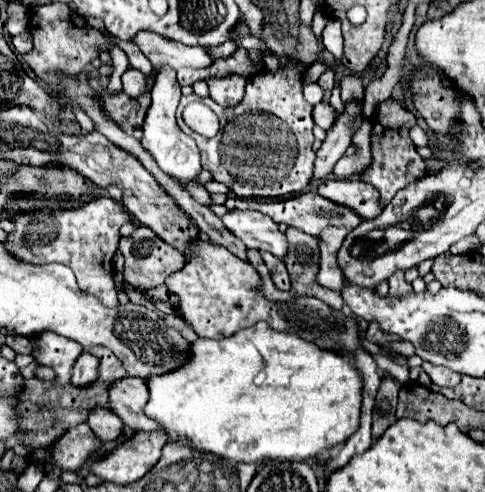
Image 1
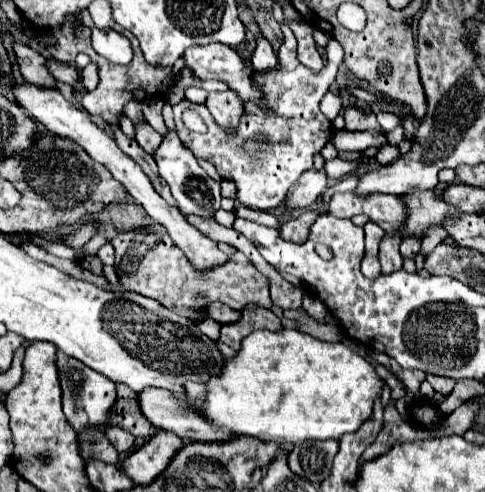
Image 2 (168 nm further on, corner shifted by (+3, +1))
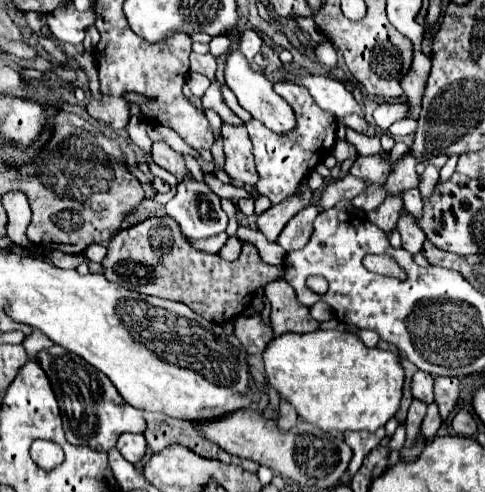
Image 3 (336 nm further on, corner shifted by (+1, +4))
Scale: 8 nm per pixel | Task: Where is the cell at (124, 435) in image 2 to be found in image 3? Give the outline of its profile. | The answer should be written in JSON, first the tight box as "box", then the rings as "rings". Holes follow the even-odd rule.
{"box":[117,434,147,464],"rings":[[[121,434],[117,448],[125,456],[125,460],[129,460],[131,464],[137,464],[145,456],[147,442],[143,434]]]}

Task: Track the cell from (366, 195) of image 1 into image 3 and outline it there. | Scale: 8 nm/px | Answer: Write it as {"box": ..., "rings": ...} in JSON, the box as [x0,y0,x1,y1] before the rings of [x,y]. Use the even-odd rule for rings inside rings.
{"box":[397,210,425,254],"rings":[[[403,210],[401,212],[401,218],[397,222],[397,230],[401,232],[401,238],[403,238],[403,248],[411,254],[417,254],[421,252],[423,248],[423,242],[425,242],[425,236],[423,236],[423,230],[415,224],[415,218]]]}

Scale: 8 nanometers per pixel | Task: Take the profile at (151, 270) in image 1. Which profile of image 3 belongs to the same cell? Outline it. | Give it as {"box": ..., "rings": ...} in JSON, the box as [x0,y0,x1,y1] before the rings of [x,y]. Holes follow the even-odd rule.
{"box":[101,216,283,324],"rings":[[[171,216],[149,218],[131,228],[119,230],[107,244],[107,256],[101,266],[105,278],[123,288],[183,302],[195,314],[219,324],[231,322],[235,316],[243,314],[251,306],[251,298],[259,288],[283,276],[283,266],[265,264],[259,258],[257,248],[249,242],[245,242],[243,252],[235,262],[193,248]]]}

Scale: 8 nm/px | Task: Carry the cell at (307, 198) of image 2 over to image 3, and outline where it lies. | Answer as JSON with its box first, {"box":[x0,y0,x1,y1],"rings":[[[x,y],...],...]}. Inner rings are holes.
{"box":[257,186,311,242],"rings":[[[303,186],[301,192],[297,192],[293,198],[287,198],[285,202],[267,208],[263,214],[257,216],[257,230],[271,242],[277,240],[277,236],[281,234],[281,230],[285,228],[285,224],[301,210],[309,204],[311,200],[311,190],[309,186]]]}

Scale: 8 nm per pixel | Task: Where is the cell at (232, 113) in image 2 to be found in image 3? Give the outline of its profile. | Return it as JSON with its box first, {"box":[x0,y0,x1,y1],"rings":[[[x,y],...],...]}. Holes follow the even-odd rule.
{"box":[223,124,259,186],"rings":[[[223,124],[223,144],[225,144],[225,172],[241,180],[247,186],[255,186],[259,174],[255,172],[251,140],[245,126],[231,126]]]}

